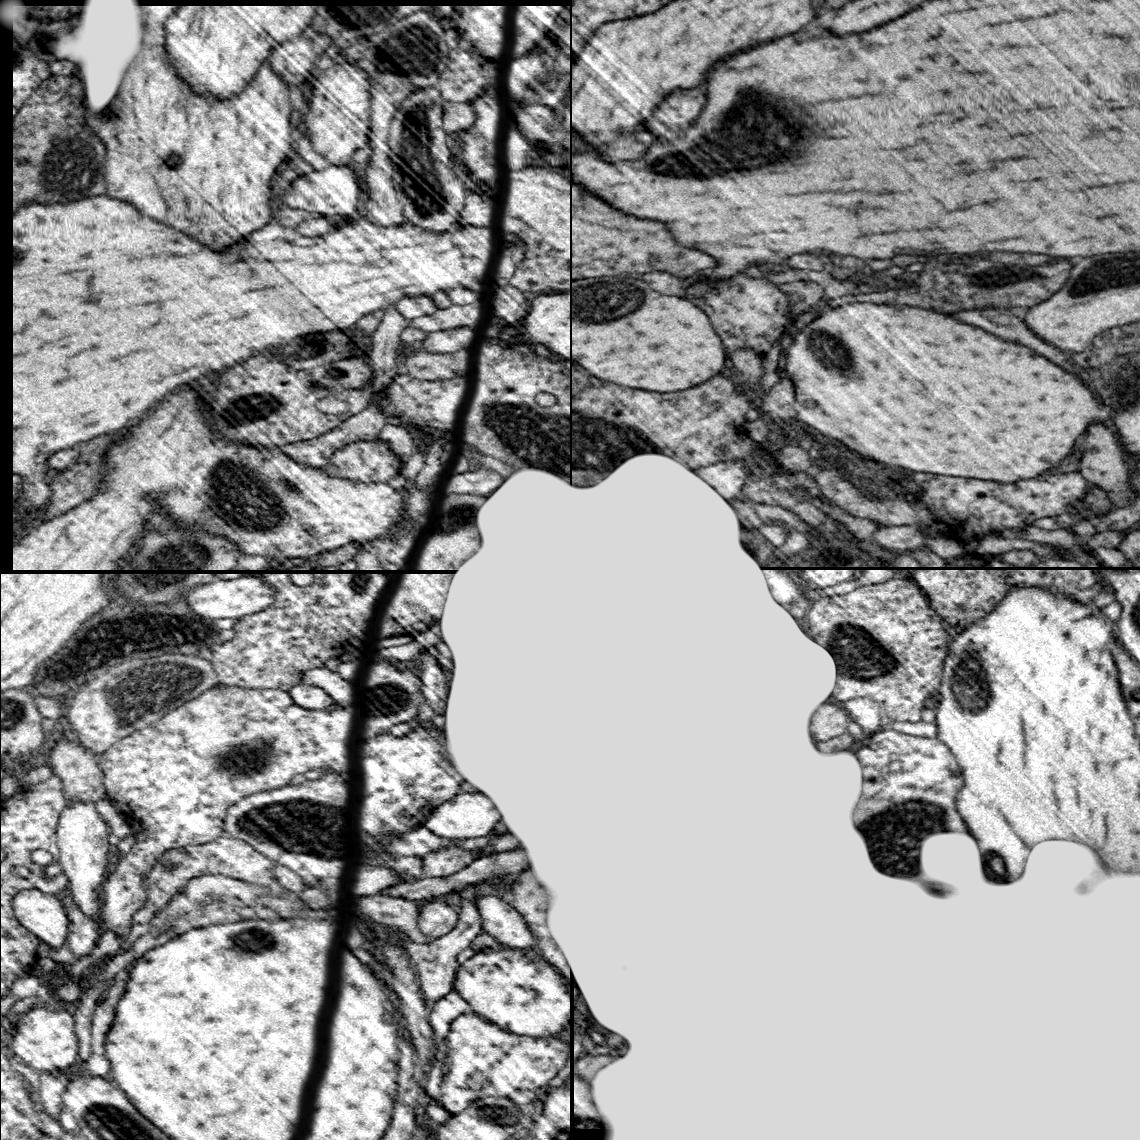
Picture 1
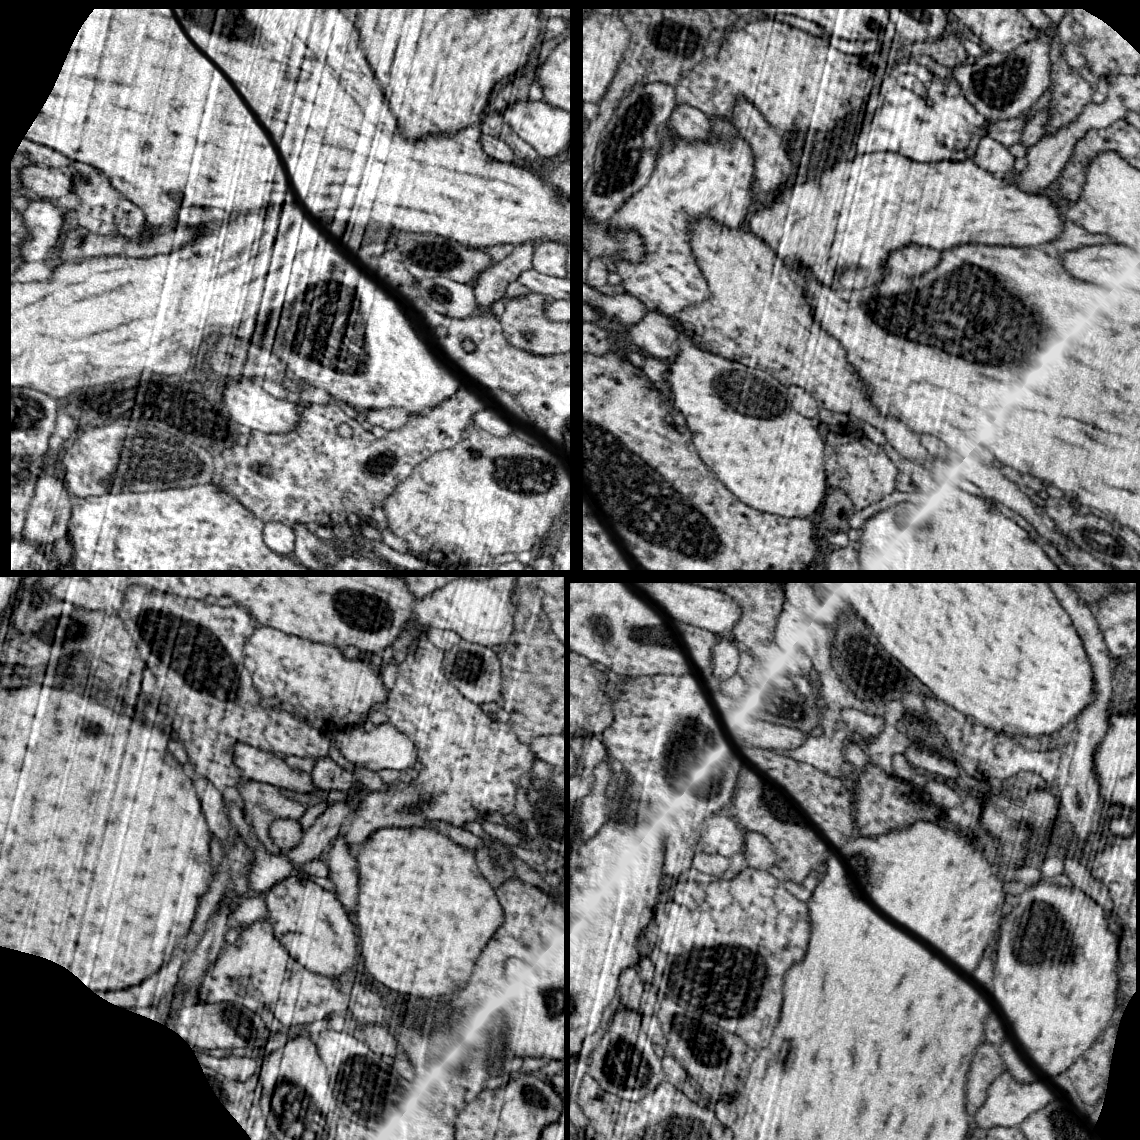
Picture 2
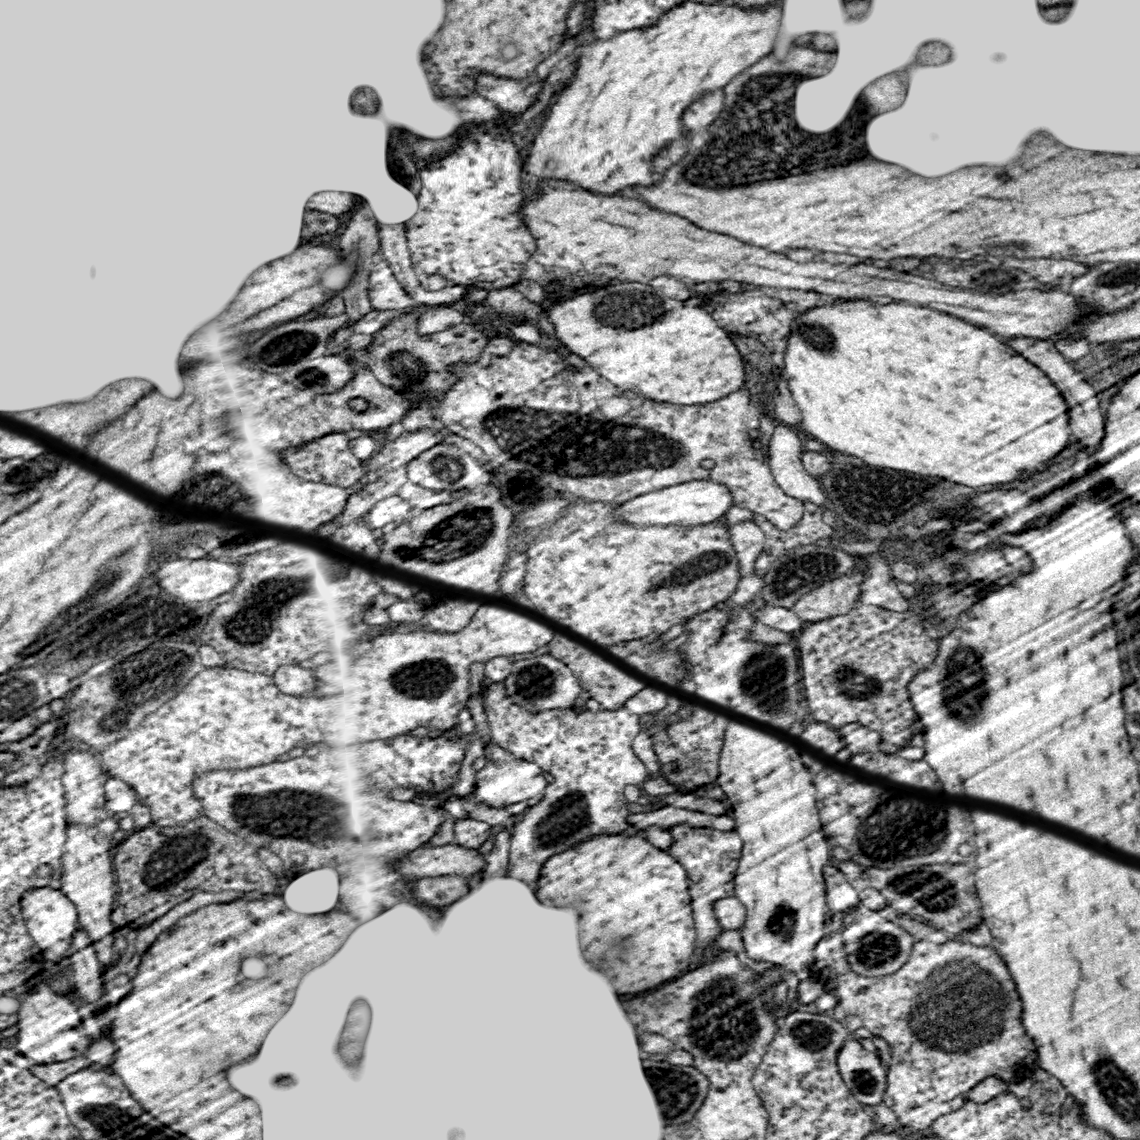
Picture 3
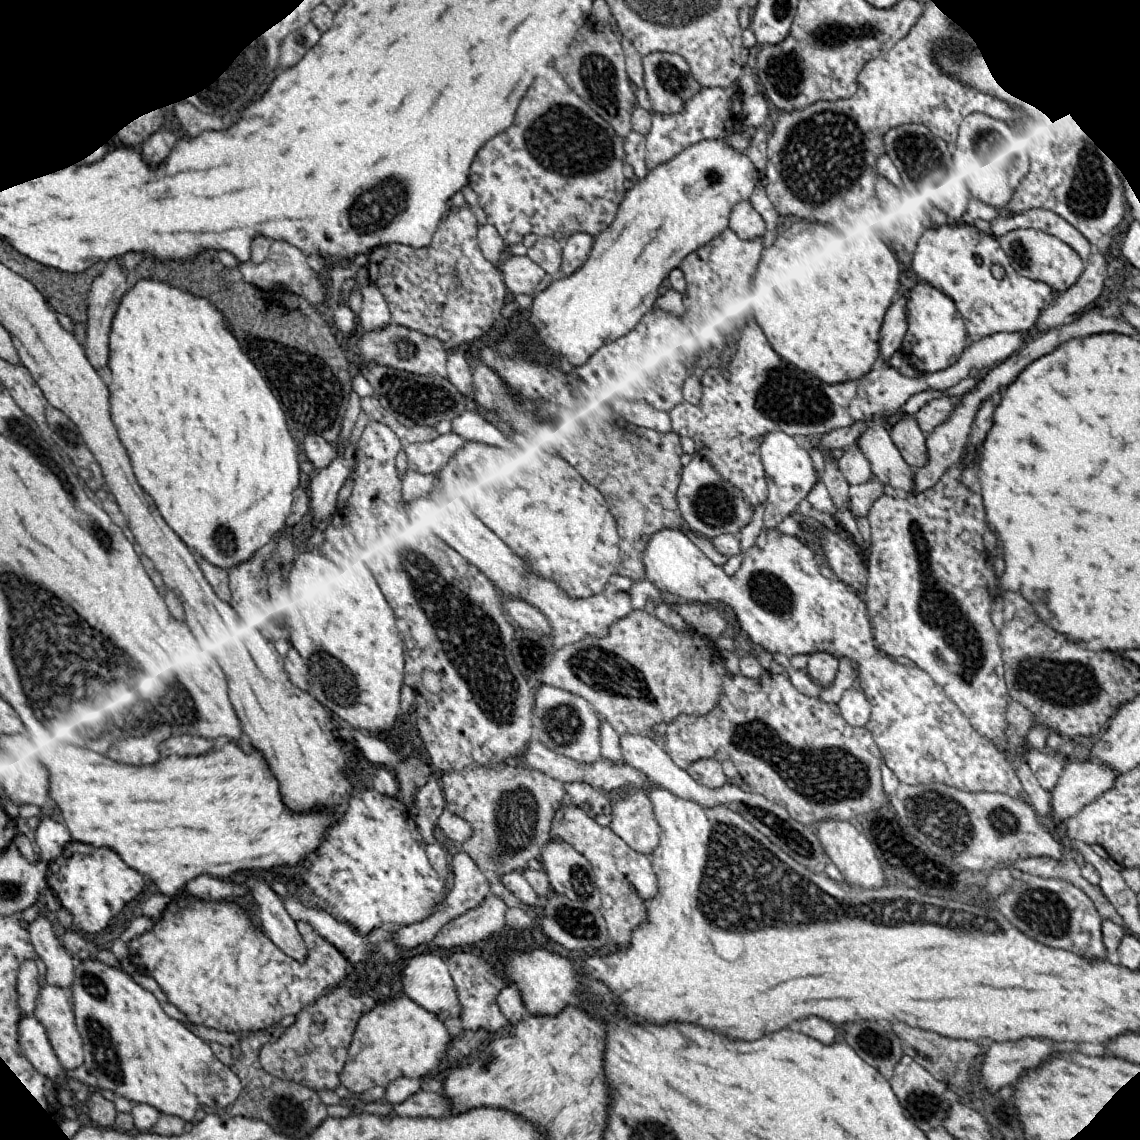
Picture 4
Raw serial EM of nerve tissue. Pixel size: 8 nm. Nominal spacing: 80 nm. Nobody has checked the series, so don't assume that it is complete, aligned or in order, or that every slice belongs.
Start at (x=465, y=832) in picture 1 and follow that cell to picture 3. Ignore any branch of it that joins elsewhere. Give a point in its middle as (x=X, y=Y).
(x=505, y=780)

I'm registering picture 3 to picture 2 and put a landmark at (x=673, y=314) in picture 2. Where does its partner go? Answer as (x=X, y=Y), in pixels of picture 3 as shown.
(x=515, y=280)

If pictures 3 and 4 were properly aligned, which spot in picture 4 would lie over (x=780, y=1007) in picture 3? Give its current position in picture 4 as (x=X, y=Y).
(x=782, y=122)

